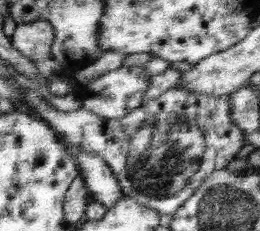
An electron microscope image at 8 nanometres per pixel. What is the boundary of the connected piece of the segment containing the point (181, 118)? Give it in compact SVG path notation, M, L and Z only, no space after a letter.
M172 87L158 98L135 108L119 119L105 119L79 108L72 112L59 111L34 89L26 89L23 103L40 118L64 134L74 148L102 157L119 180L125 197L175 215L184 202L212 175L226 168L236 152L244 146L242 129L229 114L229 94L192 94L187 88Z

